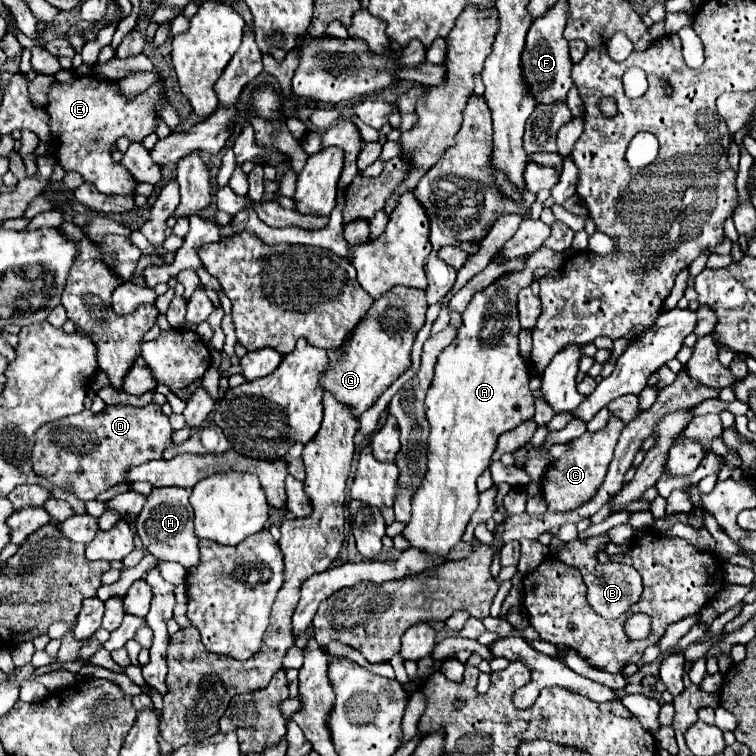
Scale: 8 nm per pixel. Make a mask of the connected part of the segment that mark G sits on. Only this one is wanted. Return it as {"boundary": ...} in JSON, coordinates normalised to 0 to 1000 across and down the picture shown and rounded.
{"boundary":[[[526,378],[511,386],[511,392],[500,394],[492,402],[487,418],[474,426],[474,431],[458,450],[458,460],[450,466],[434,463],[437,481],[426,495],[423,513],[437,519],[452,534],[463,537],[466,550],[474,553],[505,524],[505,519],[524,500],[529,500],[542,487],[545,455],[553,437],[561,431],[563,410],[566,399],[558,384]]]}

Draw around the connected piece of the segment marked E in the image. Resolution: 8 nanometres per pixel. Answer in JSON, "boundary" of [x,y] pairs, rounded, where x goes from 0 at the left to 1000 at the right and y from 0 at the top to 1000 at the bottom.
{"boundary":[[[101,101],[93,108],[71,108],[63,119],[63,138],[61,138],[61,148],[66,153],[63,167],[71,177],[71,206],[77,212],[77,217],[87,225],[87,228],[103,228],[108,233],[111,241],[124,243],[130,249],[130,254],[135,257],[164,257],[164,259],[177,259],[180,257],[180,235],[172,233],[169,222],[161,222],[161,217],[148,212],[148,190],[153,190],[153,185],[159,180],[172,183],[172,188],[188,188],[193,180],[198,180],[201,175],[206,175],[212,151],[209,143],[225,138],[225,130],[217,119],[217,111],[201,111],[196,119],[185,122],[180,130],[167,130],[159,122],[159,114],[153,106],[138,106],[138,103],[127,103],[127,101]]]}

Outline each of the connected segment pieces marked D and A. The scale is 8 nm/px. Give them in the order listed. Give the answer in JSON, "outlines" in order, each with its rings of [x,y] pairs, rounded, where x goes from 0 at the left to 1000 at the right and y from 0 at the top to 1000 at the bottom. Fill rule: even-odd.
{"outlines":[[[[196,534],[190,540],[140,537],[132,548],[111,542],[101,550],[58,561],[48,571],[42,611],[56,632],[63,632],[114,664],[124,661],[132,651],[167,638],[169,619],[214,606],[214,598],[225,587],[228,563],[209,534]],[[103,619],[108,619],[108,627],[103,627]]],[[[714,328],[696,344],[696,357],[690,360],[675,360],[659,368],[653,376],[648,376],[643,384],[632,386],[619,407],[611,415],[611,431],[606,437],[606,444],[601,455],[595,455],[577,481],[577,495],[571,503],[571,511],[563,521],[563,556],[569,561],[569,577],[566,577],[566,622],[553,643],[553,648],[545,656],[545,685],[542,693],[534,698],[534,709],[542,717],[542,722],[556,725],[569,733],[590,735],[593,728],[611,714],[614,698],[632,672],[632,648],[630,635],[632,630],[648,616],[651,601],[656,595],[656,582],[661,574],[680,569],[696,556],[706,553],[706,526],[698,513],[701,492],[696,479],[688,471],[685,463],[685,442],[688,442],[688,426],[685,426],[685,410],[683,410],[683,389],[685,384],[704,376],[704,357],[712,352],[722,352],[728,357],[738,357],[746,347],[746,336],[738,336],[725,328]]]]}

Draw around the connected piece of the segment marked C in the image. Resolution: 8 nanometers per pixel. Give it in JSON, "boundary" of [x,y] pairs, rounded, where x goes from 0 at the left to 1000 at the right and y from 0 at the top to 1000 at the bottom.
{"boundary":[[[807,556],[802,566],[786,571],[786,574],[772,571],[767,579],[754,585],[754,595],[741,608],[735,608],[725,616],[725,624],[717,638],[717,648],[720,648],[717,653],[725,664],[728,677],[754,677],[786,659],[788,648],[794,646],[796,635],[802,632],[804,614],[810,608],[810,598],[815,593],[823,566],[825,566],[823,556]]]}

